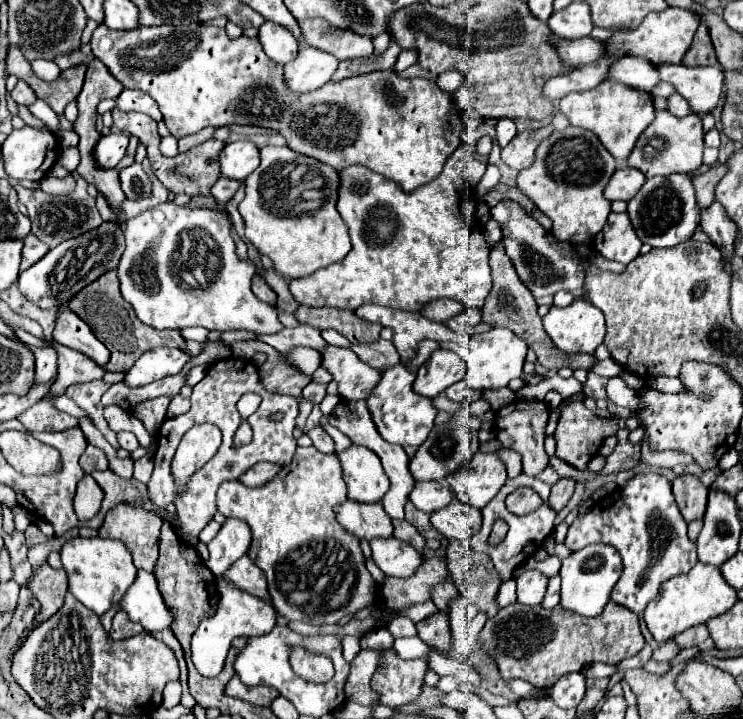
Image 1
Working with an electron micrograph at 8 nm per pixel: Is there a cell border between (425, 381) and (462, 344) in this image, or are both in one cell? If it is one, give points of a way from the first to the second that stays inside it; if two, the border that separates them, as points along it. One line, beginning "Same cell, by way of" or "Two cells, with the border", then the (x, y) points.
Two cells, with the border (441, 348), (443, 350), (450, 350), (451, 352), (458, 354), (460, 358), (464, 360), (466, 364), (466, 375), (462, 380)

